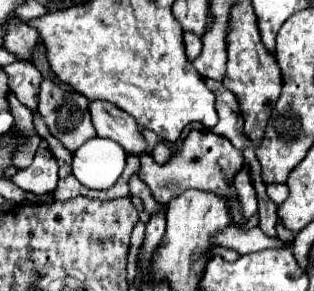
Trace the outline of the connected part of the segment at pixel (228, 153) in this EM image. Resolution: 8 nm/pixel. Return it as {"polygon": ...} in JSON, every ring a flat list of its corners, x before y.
{"polygon":[[192,129,190,135,184,141,184,147,178,157,174,157,166,165,156,165,154,159,148,153,140,155,140,179,152,189,152,195,158,203,168,203,174,195,180,195,182,191,190,187,208,189,208,191,222,191,222,195,230,195,230,213,234,225,238,225,238,199,236,193,228,189,228,181,236,175,238,169,244,165,244,157,240,149,236,149,226,137,216,135,214,131,204,129]]}

